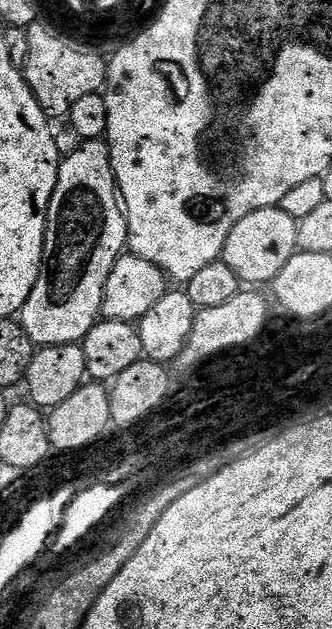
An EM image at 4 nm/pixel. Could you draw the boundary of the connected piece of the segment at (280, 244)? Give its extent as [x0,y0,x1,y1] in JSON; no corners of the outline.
[223,206,298,286]

